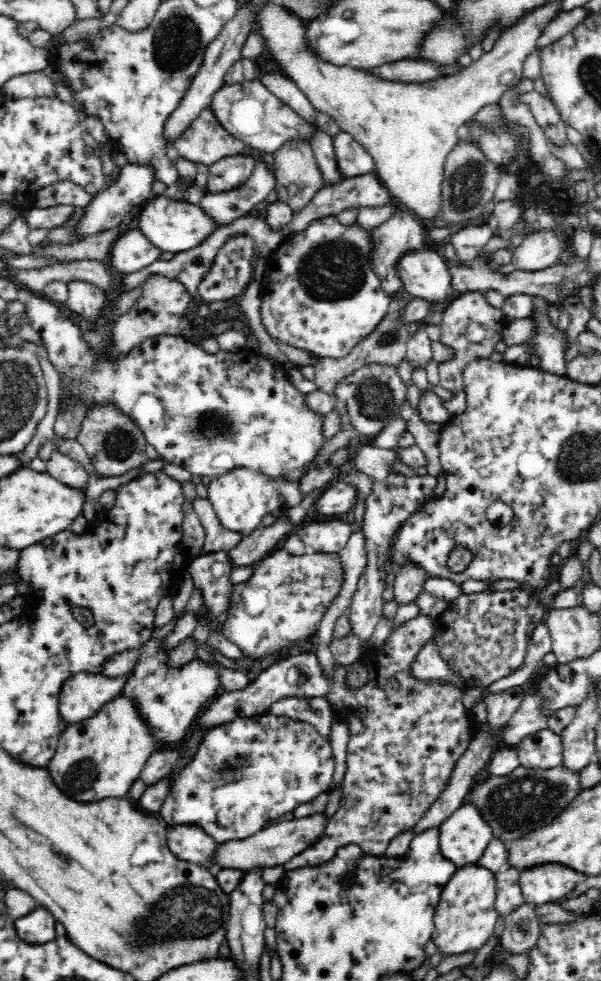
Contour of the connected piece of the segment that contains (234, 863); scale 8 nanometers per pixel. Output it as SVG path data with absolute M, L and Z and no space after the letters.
M315 813L307 817L296 817L289 821L268 825L264 830L258 831L255 835L244 837L242 840L218 842L216 848L212 850L212 856L208 858L208 862L222 869L246 871L278 866L288 862L292 856L296 856L296 853L302 852L304 848L308 848L308 844L312 844L320 836L324 824L326 824L324 815Z

